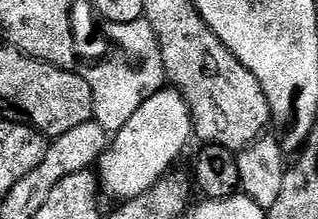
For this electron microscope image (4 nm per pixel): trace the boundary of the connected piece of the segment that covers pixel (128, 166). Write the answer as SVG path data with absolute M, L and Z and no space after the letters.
M173 88L157 90L140 109L132 115L132 120L124 124L110 139L101 158L96 163L96 173L103 195L117 200L135 198L164 175L171 173L174 161L186 150L186 141L191 141L194 125L190 119L190 109L180 91Z

